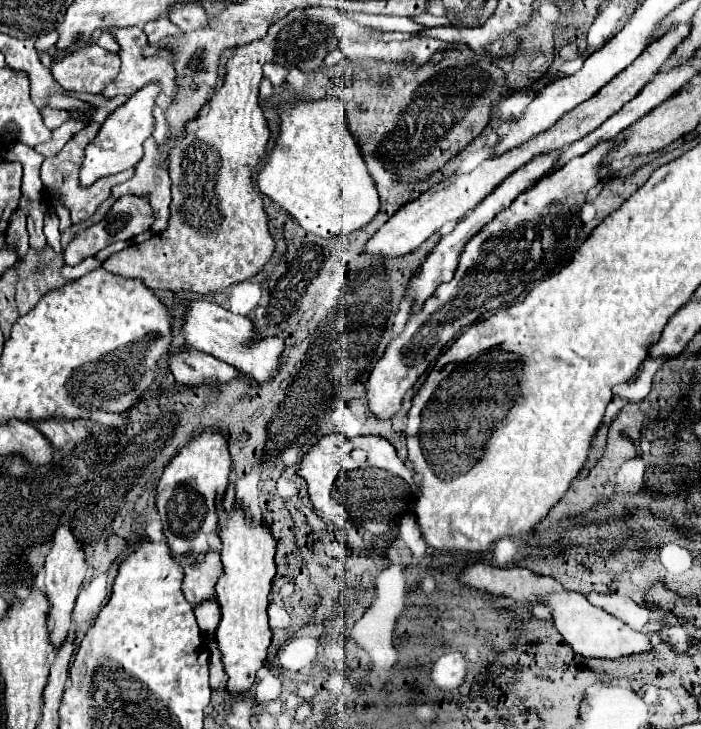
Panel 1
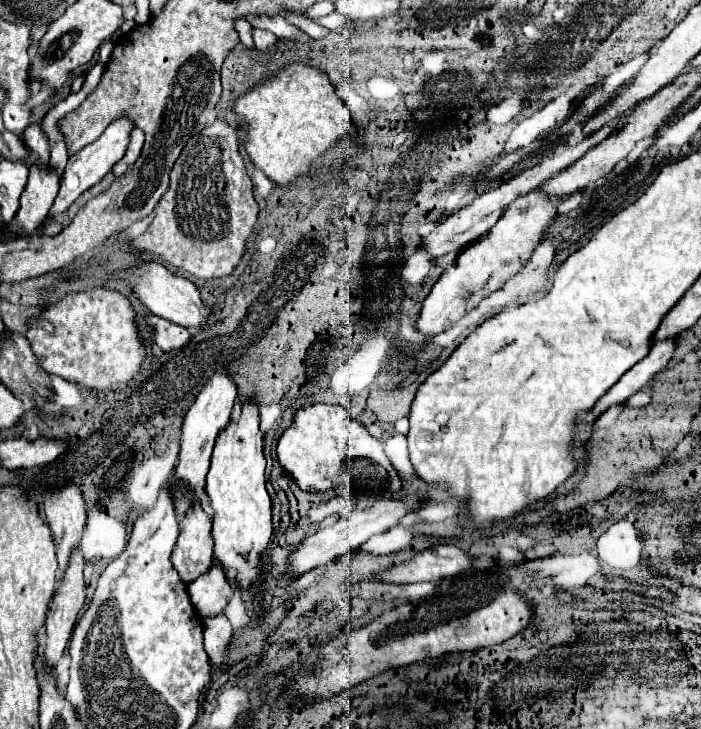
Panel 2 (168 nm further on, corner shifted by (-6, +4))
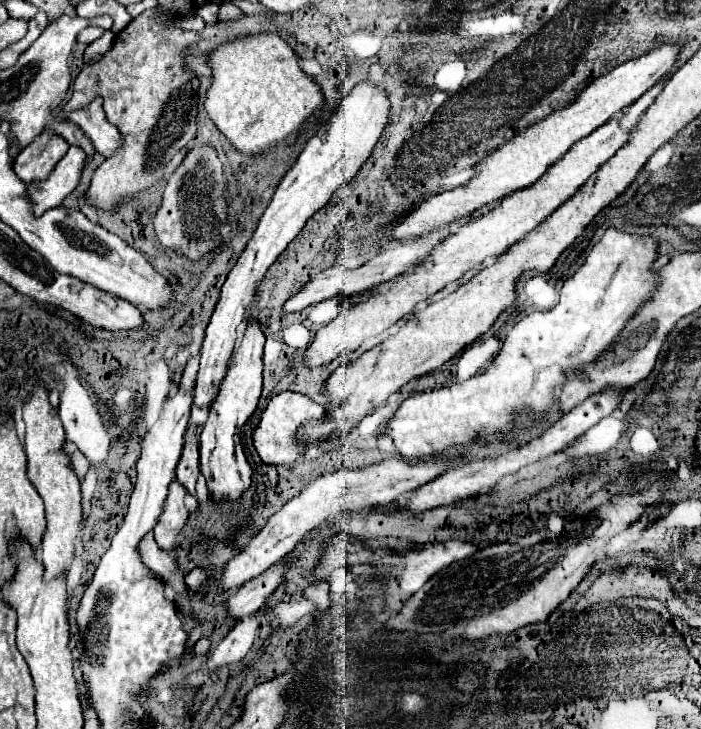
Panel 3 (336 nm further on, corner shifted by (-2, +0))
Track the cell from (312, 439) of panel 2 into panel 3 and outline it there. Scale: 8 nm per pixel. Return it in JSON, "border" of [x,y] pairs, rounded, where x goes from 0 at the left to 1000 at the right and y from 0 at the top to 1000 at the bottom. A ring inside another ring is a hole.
{"border":[[[404,536],[404,539],[395,539],[384,547],[378,564],[372,567],[372,578],[369,583],[361,588],[361,613],[367,616],[369,627],[375,635],[392,635],[392,638],[401,638],[401,635],[418,635],[427,621],[435,616],[432,610],[427,610],[421,605],[421,594],[424,588],[435,580],[435,578],[444,578],[444,575],[455,575],[464,569],[464,561],[447,550],[441,550],[435,542],[429,539],[415,539],[415,536]]]}

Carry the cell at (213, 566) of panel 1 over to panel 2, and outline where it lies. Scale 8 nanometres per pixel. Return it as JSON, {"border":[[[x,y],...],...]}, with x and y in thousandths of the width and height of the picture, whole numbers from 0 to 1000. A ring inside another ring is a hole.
{"border":[[[278,693],[258,715],[255,715],[255,739],[252,739],[252,753],[244,761],[244,770],[250,775],[250,781],[255,783],[261,800],[272,800],[278,797],[278,791],[287,791],[290,786],[295,786],[295,781],[301,781],[304,775],[304,742],[301,742],[301,712],[295,709],[295,704],[290,704],[287,693]]]}

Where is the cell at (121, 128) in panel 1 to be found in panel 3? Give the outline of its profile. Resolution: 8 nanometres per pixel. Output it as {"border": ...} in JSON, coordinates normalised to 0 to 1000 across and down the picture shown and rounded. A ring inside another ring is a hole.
{"border":[[[98,202],[96,213],[81,221],[78,232],[61,248],[39,251],[39,270],[44,270],[50,295],[61,295],[67,287],[84,284],[87,276],[113,254],[121,210],[113,202]]]}

